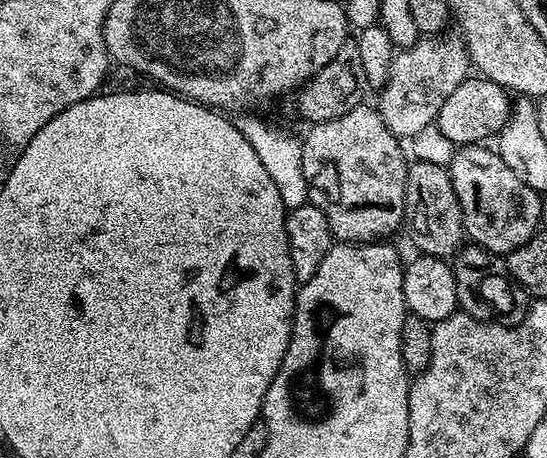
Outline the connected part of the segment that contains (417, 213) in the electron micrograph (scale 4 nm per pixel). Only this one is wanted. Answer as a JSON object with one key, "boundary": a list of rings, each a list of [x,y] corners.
{"boundary":[[[418,161],[409,165],[404,201],[404,226],[421,255],[429,254],[448,260],[465,245],[462,208],[458,204],[452,178],[445,167]]]}

